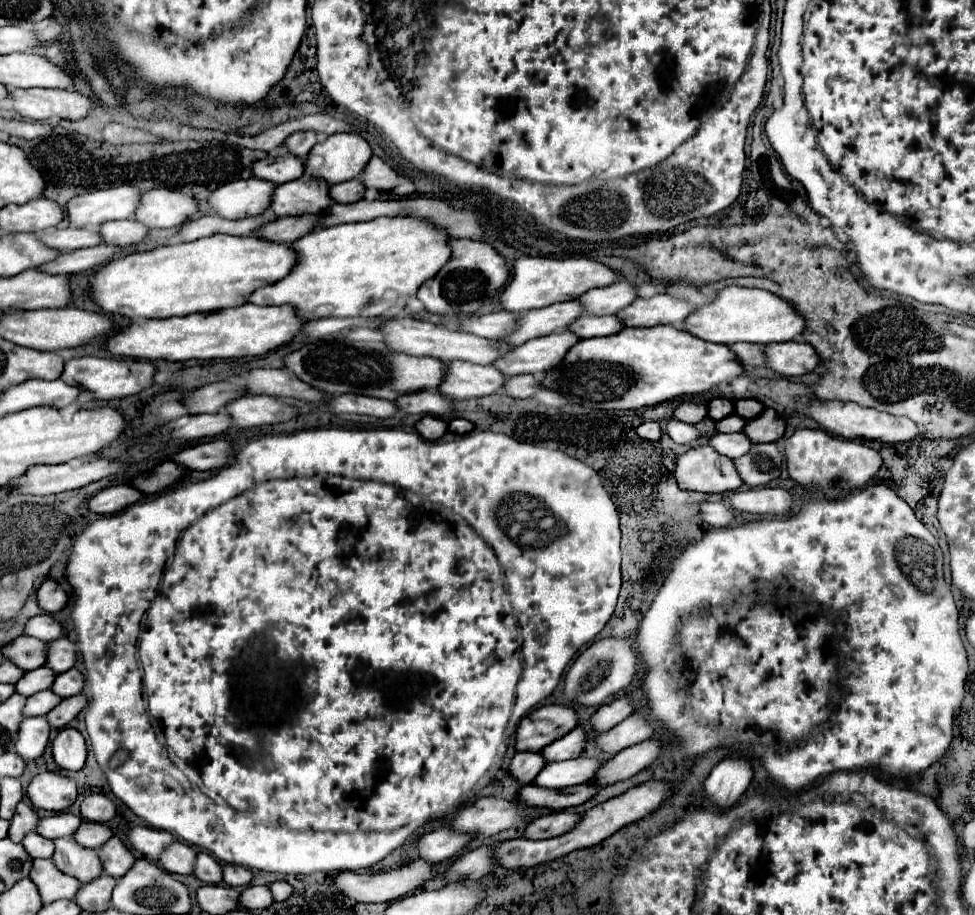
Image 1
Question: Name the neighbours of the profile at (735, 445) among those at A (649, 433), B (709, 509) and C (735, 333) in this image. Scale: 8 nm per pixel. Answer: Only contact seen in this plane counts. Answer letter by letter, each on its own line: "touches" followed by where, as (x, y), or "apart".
A: apart
B: apart
C: apart

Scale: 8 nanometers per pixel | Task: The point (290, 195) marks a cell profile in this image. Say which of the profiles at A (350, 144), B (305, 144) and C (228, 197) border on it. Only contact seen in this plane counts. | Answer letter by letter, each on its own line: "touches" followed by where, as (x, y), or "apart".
A: touches (317, 178)
B: apart
C: touches (271, 197)

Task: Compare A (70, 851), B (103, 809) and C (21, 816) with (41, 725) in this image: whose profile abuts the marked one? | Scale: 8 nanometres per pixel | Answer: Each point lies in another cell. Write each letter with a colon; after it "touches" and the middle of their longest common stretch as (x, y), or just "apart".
A: apart
B: apart
C: apart

